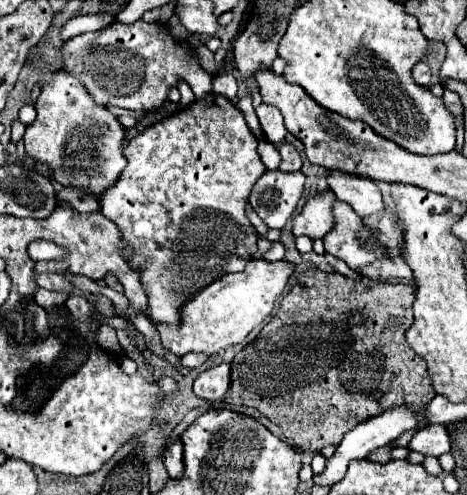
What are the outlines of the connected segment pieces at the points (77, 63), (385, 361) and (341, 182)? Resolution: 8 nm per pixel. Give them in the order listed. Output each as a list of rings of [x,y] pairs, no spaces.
[[[114,21],[100,31],[82,33],[66,41],[64,61],[66,71],[74,73],[86,85],[98,105],[148,113],[158,111],[168,101],[168,91],[180,81],[190,85],[196,99],[212,91],[212,77],[200,67],[196,57],[198,45],[202,45],[200,35],[190,35],[184,43],[174,41],[166,23],[136,21],[124,25]]]
[[[320,269],[304,271],[298,283],[284,295],[272,321],[264,325],[252,343],[234,355],[226,403],[256,407],[310,455],[326,445],[338,445],[358,423],[396,405],[408,405],[414,411],[426,409],[436,391],[426,363],[406,341],[406,331],[412,325],[412,301],[414,289],[404,283],[376,283],[368,287],[340,273],[324,273]]]
[[[332,169],[328,171],[328,187],[340,201],[352,205],[352,209],[360,217],[376,213],[384,205],[376,183],[366,177],[358,177],[358,175]]]

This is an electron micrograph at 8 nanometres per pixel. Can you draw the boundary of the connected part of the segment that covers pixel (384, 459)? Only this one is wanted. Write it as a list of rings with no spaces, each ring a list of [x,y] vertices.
[[[390,443],[384,447],[378,448],[369,453],[367,459],[372,462],[387,463],[390,459],[392,459],[391,450],[393,447],[394,445]]]

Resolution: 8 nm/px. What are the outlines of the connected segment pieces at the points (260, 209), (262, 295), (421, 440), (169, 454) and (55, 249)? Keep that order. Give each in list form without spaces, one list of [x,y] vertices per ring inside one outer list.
[[[266,171],[250,193],[250,205],[270,229],[282,229],[302,197],[304,181],[302,171]]]
[[[250,259],[244,271],[224,275],[214,283],[206,285],[204,289],[196,291],[180,307],[180,327],[158,325],[158,333],[164,349],[180,357],[190,351],[204,351],[208,355],[214,355],[226,349],[228,345],[242,343],[246,335],[272,313],[274,301],[286,289],[292,271],[294,265],[286,261],[268,263],[262,259]]]
[[[428,425],[414,433],[408,449],[418,451],[422,455],[440,457],[450,451],[450,437],[448,437],[444,425]]]
[[[176,441],[176,443],[172,443],[166,451],[164,451],[164,457],[162,457],[162,461],[164,461],[164,465],[166,465],[166,469],[168,469],[168,475],[172,477],[172,479],[180,479],[182,477],[182,443],[180,441]]]
[[[34,241],[28,247],[28,255],[34,259],[60,259],[60,255],[64,257],[64,249],[50,241]]]

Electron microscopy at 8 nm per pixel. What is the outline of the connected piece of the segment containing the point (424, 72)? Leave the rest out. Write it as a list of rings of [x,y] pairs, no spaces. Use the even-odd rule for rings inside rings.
[[[418,63],[418,65],[412,69],[412,77],[414,77],[414,81],[416,81],[418,85],[422,85],[422,87],[428,85],[430,75],[432,75],[432,71],[430,71],[430,67],[428,67],[426,63]]]

